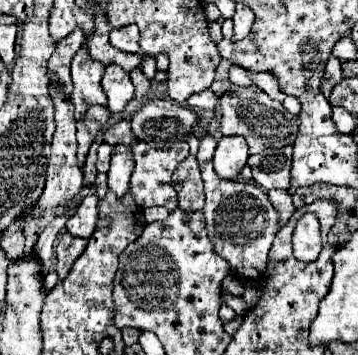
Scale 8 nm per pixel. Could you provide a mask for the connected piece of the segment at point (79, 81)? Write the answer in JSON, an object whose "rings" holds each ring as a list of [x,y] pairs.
{"rings":[[[80,48],[76,56],[72,58],[72,104],[74,104],[74,116],[76,120],[86,114],[88,106],[100,104],[106,106],[106,94],[102,94],[102,70],[104,64],[96,62],[86,48]]]}

